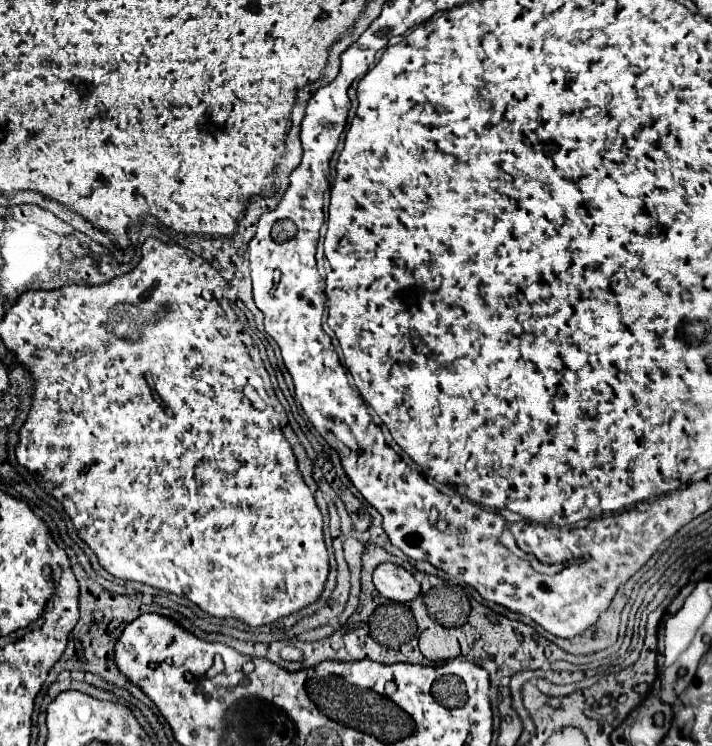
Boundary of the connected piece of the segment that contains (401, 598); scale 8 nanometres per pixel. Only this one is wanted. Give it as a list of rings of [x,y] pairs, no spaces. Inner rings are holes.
[[[378,564],[374,570],[374,586],[378,592],[394,602],[410,602],[420,594],[418,580],[398,564]]]

